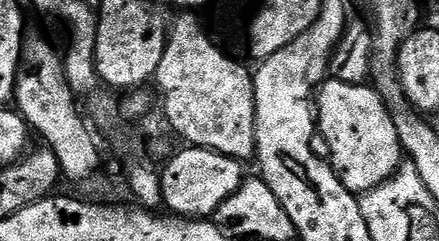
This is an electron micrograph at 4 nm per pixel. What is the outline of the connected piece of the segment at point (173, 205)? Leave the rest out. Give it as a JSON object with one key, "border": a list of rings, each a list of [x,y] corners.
{"border":[[[184,146],[181,149],[181,152],[173,151],[167,157],[168,165],[160,172],[163,207],[174,216],[215,217],[218,206],[222,206],[222,202],[226,202],[226,198],[234,195],[244,183],[245,165],[241,161],[230,158],[226,154],[218,154],[209,148]]]}

